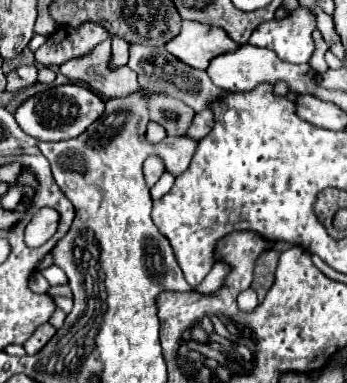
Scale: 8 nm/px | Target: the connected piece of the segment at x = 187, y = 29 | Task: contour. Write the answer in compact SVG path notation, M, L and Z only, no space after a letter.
M184 20L178 36L174 36L174 40L170 40L170 44L166 44L164 48L184 64L206 70L208 62L214 56L232 52L238 48L238 44L230 40L222 28Z

